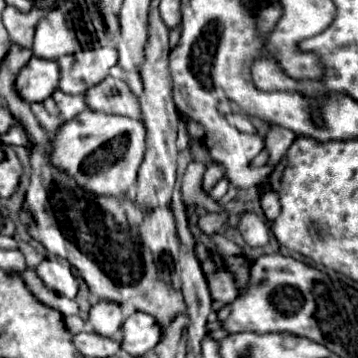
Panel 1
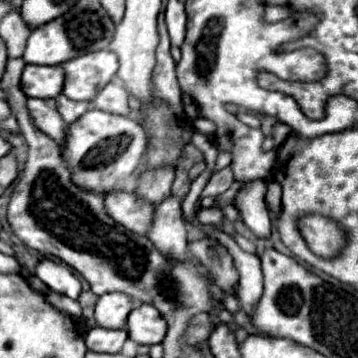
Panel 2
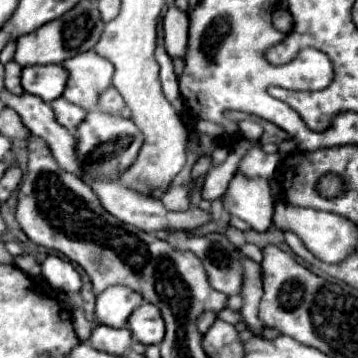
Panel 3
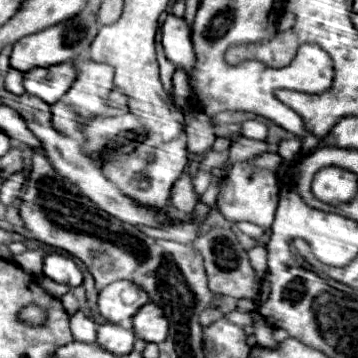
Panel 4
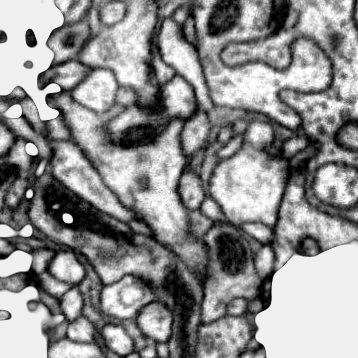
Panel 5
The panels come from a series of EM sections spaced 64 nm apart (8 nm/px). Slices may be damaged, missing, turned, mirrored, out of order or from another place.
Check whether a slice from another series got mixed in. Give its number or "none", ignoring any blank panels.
none

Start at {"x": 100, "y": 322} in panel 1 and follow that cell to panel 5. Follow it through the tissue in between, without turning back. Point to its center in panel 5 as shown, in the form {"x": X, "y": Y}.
{"x": 124, "y": 299}

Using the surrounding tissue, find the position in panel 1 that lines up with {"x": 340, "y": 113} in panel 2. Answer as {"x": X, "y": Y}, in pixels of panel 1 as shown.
{"x": 346, "y": 126}

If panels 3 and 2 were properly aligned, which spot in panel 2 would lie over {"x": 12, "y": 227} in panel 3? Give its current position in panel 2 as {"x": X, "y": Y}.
{"x": 5, "y": 226}

